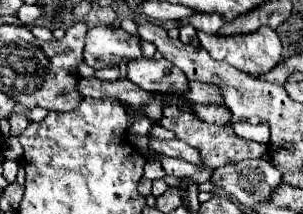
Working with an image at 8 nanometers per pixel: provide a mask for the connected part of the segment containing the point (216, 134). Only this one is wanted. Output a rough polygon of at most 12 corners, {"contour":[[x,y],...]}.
{"contour":[[164,104],[160,124],[220,168],[266,154],[232,126],[198,120],[190,106]]}

